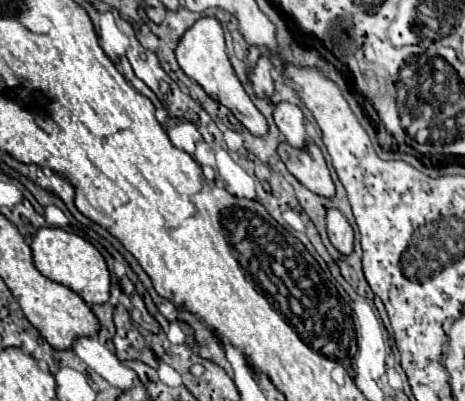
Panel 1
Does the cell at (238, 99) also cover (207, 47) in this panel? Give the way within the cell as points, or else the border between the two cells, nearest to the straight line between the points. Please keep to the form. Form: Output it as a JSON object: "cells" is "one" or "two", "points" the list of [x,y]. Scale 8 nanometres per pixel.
{"cells":"one","points":[[218,71]]}

